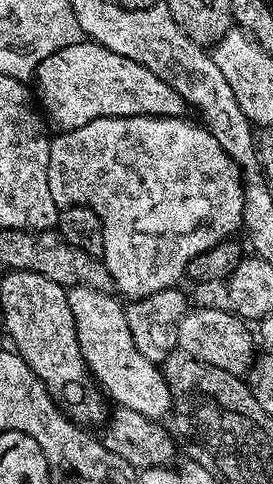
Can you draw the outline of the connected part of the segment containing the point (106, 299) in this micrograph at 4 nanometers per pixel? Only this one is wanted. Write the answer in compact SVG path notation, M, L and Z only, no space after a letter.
M84 285L68 288L67 298L87 368L98 381L102 392L108 398L111 396L116 406L137 411L152 419L166 418L171 412L171 392L163 378L162 368L147 359L134 345L129 323L126 322L124 302L118 296Z

